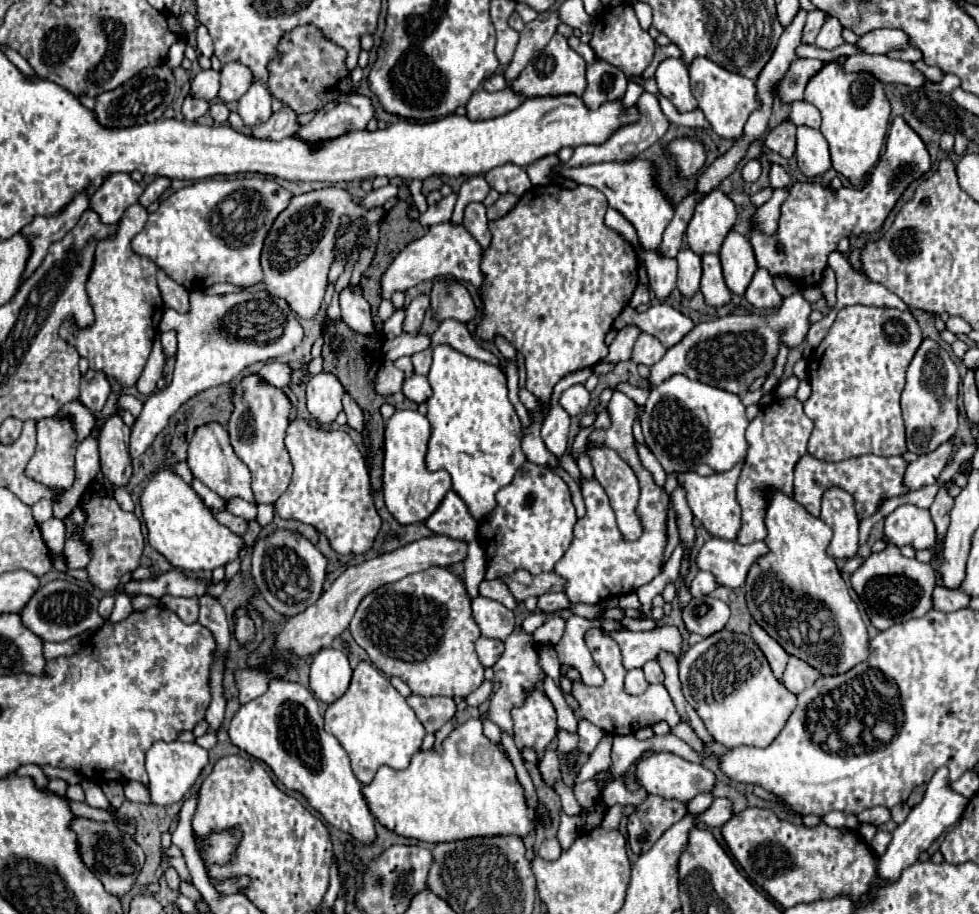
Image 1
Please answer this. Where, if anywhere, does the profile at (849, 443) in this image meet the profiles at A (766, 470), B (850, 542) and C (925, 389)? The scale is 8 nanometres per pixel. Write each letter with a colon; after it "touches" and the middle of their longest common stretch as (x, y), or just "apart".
A: touches (812, 428)
B: apart
C: touches (901, 393)

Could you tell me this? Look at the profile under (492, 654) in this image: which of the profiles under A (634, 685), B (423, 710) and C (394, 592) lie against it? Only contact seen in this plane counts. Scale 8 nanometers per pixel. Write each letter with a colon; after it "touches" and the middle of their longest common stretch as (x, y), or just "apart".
A: apart
B: apart
C: touches (476, 654)

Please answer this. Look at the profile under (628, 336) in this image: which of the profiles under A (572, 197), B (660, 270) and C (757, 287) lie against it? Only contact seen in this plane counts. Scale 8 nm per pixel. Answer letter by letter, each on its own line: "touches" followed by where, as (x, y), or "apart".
A: touches (604, 354)
B: apart
C: apart

